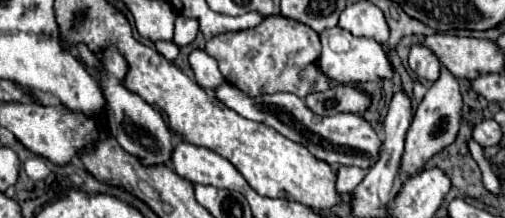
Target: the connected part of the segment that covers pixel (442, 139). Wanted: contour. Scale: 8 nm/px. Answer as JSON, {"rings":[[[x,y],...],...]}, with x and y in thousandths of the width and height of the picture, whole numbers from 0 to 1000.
{"rings":[[[873,298],[873,335],[869,362],[853,381],[853,399],[846,408],[838,463],[830,472],[822,537],[810,573],[806,628],[802,628],[802,693],[794,720],[794,766],[790,766],[790,821],[802,830],[814,803],[822,803],[826,784],[834,784],[842,766],[842,748],[869,693],[877,693],[885,665],[893,665],[909,610],[909,564],[913,564],[913,518],[917,500],[917,445],[913,445],[913,408],[905,362],[889,335],[889,317],[881,317]]]}

